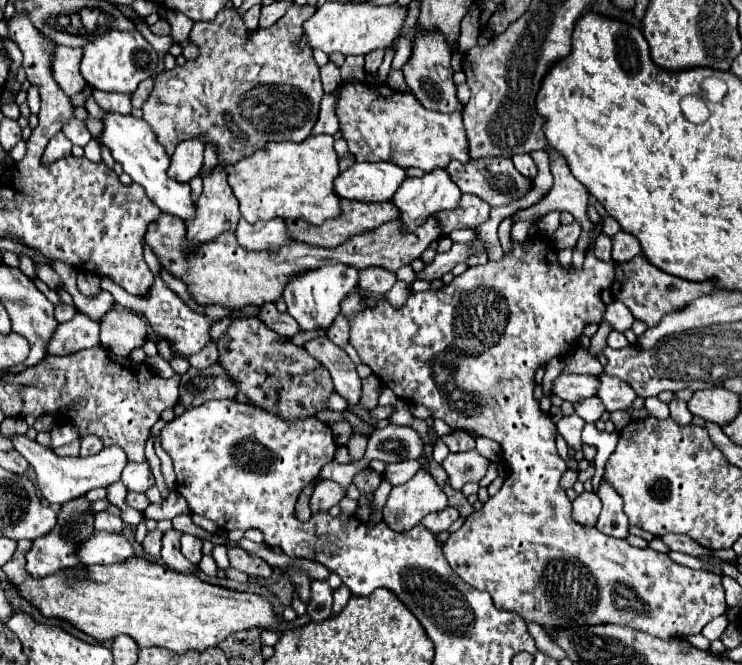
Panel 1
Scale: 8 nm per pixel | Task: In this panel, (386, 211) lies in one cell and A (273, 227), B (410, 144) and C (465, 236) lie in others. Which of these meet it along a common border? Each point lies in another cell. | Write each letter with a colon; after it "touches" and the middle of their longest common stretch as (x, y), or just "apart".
A: touches (288, 231)
B: apart
C: apart

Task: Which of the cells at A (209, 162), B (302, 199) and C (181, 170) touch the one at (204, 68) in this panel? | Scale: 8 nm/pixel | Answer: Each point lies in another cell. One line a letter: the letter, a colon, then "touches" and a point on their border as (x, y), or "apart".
A: touches (216, 150)
B: touches (266, 144)
C: touches (187, 140)

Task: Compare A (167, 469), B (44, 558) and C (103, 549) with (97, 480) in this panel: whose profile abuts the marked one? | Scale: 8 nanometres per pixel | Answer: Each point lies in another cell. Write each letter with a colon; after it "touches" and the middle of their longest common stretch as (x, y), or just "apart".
A: apart
B: touches (73, 499)
C: apart

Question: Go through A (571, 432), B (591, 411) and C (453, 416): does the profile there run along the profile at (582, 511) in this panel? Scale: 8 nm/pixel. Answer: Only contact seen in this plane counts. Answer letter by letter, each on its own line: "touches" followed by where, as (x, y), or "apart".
A: apart
B: apart
C: touches (578, 522)

